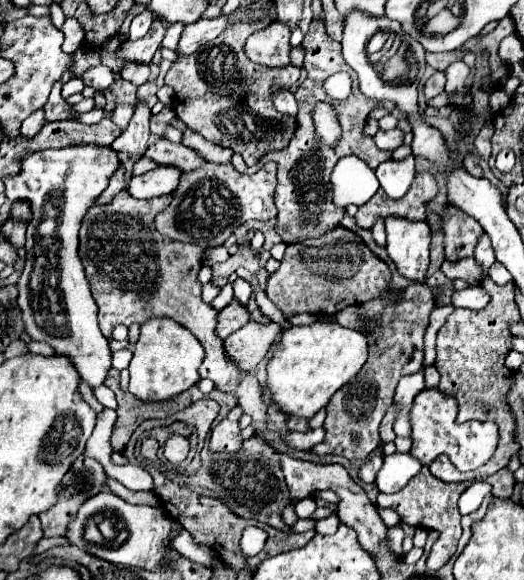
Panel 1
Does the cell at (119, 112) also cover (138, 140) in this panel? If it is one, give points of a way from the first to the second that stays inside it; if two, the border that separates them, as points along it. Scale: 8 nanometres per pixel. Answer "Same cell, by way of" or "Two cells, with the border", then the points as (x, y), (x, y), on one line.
Two cells, with the border (123, 130), (126, 130), (128, 128), (128, 125), (132, 120), (133, 114), (135, 113), (135, 105)

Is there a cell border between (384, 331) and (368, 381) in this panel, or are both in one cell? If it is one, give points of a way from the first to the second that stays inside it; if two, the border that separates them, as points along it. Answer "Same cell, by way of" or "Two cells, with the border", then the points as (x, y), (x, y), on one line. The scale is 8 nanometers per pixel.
Same cell, by way of (373, 356)

